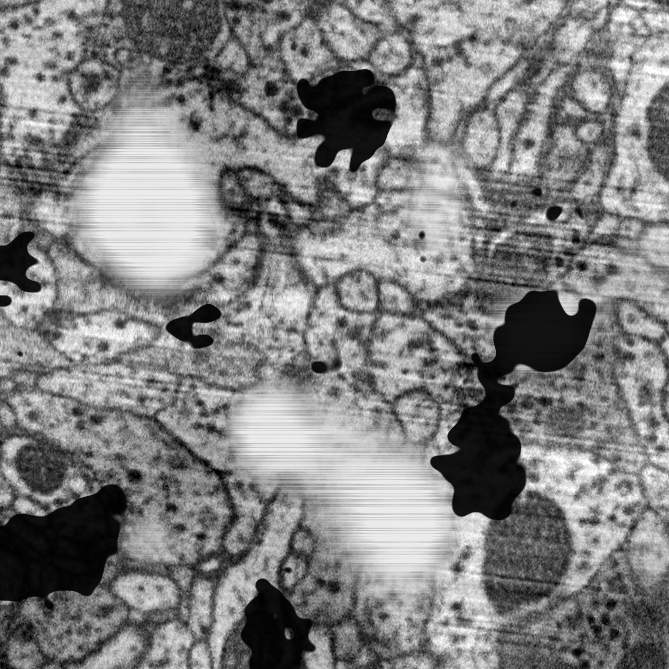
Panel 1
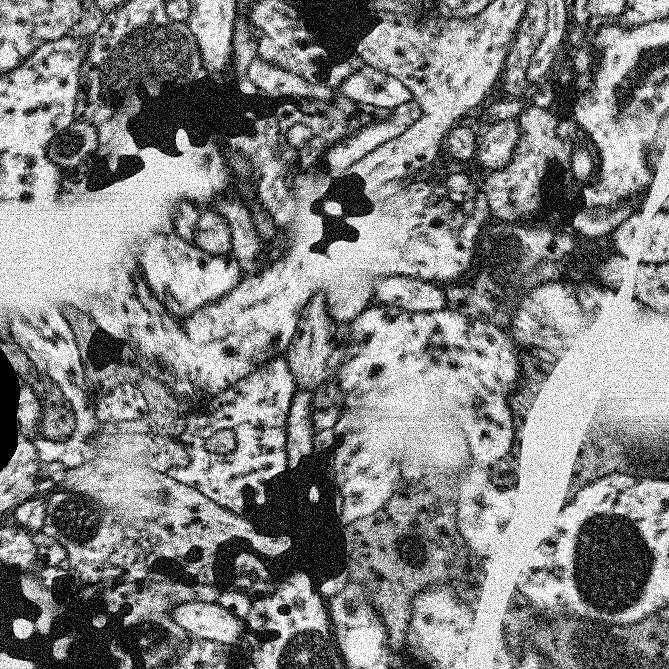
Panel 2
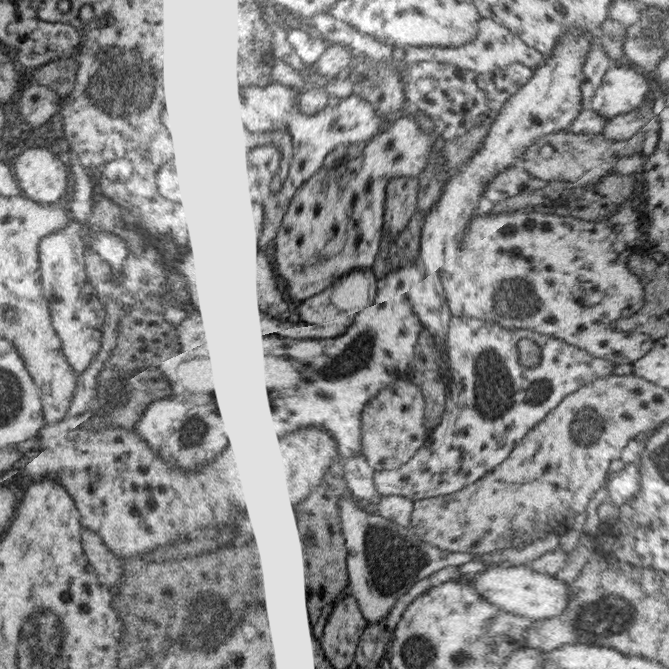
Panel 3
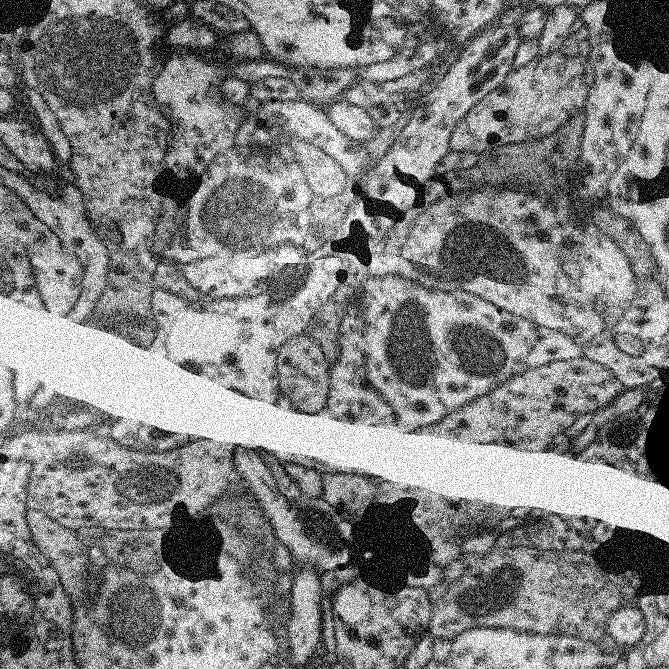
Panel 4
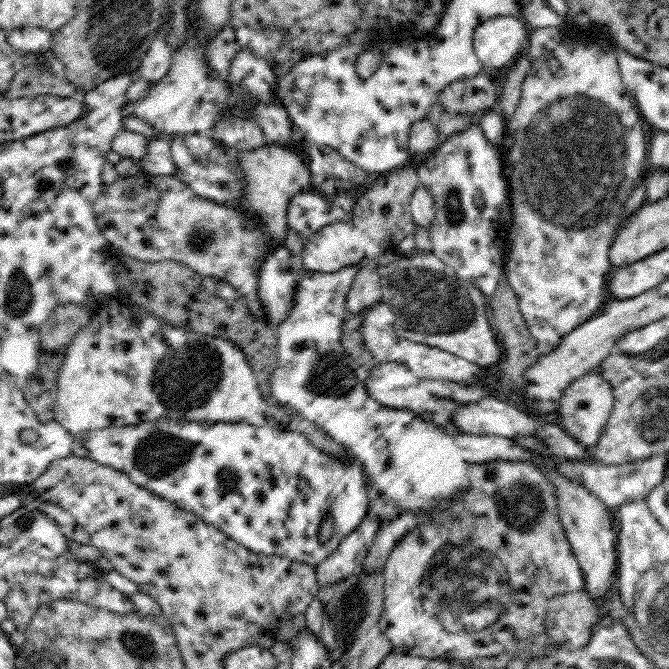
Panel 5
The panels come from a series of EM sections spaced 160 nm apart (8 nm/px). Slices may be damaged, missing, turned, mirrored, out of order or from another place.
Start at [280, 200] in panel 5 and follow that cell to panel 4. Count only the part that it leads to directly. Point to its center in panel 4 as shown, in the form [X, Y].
[537, 97]

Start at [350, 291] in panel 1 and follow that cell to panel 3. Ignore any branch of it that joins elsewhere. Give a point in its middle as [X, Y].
[400, 198]

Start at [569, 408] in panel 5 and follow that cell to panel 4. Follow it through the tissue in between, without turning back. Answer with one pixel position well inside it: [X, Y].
[57, 271]

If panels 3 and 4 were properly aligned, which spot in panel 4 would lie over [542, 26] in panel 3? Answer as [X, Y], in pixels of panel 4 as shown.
[456, 0]

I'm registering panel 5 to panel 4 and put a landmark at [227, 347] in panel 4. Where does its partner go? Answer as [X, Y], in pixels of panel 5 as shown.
[413, 461]

